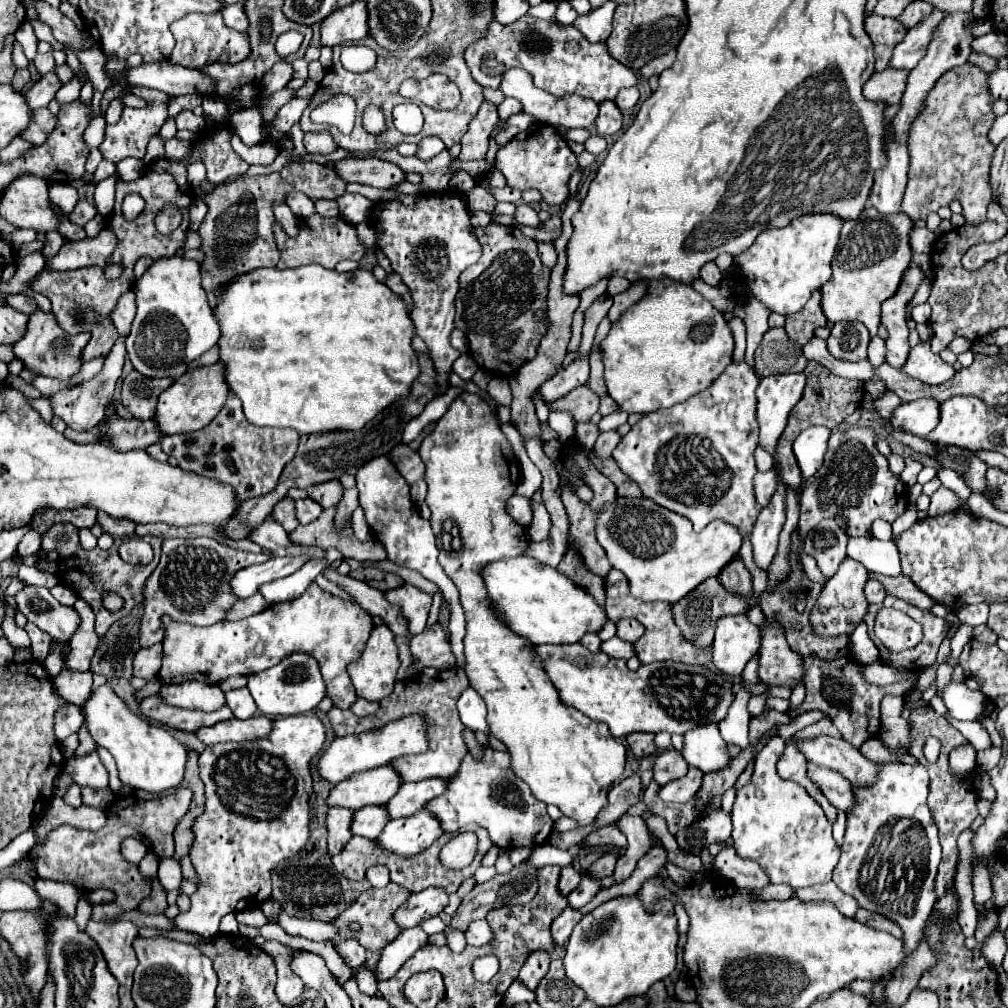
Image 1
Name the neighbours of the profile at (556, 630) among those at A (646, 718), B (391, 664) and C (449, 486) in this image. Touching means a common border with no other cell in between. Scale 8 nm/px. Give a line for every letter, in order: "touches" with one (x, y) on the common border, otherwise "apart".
A: touches (557, 644)
B: apart
C: touches (491, 602)

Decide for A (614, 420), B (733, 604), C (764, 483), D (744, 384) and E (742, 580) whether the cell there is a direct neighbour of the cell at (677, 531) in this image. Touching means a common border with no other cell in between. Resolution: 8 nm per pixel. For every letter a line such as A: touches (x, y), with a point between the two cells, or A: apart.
A: apart
B: touches (693, 588)
C: apart
D: touches (689, 519)
E: touches (726, 563)

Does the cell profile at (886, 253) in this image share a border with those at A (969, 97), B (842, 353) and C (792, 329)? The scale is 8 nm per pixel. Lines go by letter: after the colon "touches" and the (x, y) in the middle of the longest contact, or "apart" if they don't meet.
A: touches (907, 215)
B: touches (856, 321)
C: touches (821, 306)

